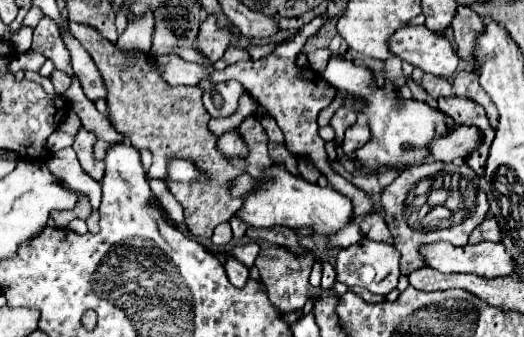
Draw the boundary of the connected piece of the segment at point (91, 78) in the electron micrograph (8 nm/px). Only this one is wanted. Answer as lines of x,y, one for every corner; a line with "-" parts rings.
62,28
60,30
60,36
62,36
62,42
66,44
68,52
70,52
70,58
72,58
72,70
74,70
74,76
80,80
82,84
82,90
84,94
90,98
90,100
96,100
96,98
106,98
106,92
104,92
104,84
100,80
100,72
92,60
92,56
88,56
88,52
80,46
80,42
72,36
70,28

